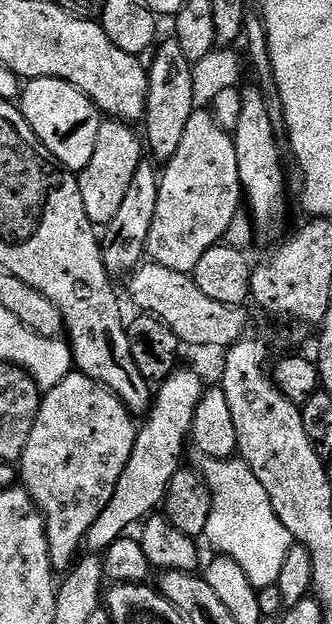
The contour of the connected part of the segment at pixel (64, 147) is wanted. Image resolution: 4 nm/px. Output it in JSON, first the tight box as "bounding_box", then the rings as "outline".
{"bounding_box":[19,78,103,172],"outline":[[[30,78],[24,83],[19,94],[21,115],[31,124],[38,142],[42,142],[51,152],[53,161],[66,170],[79,172],[91,164],[91,155],[95,153],[95,136],[103,115],[91,99],[79,88],[67,84],[62,78]]]}

